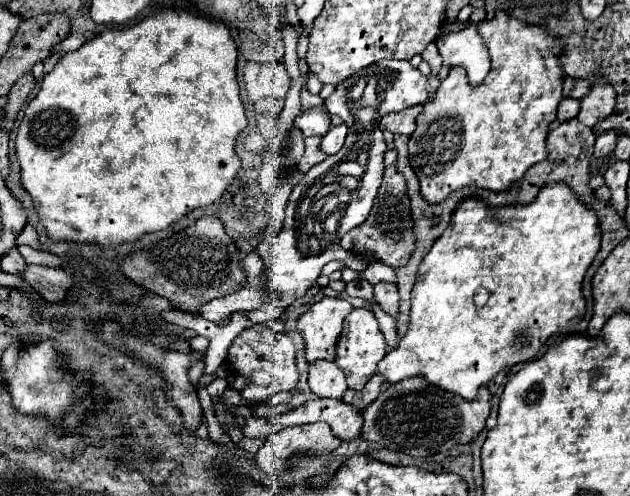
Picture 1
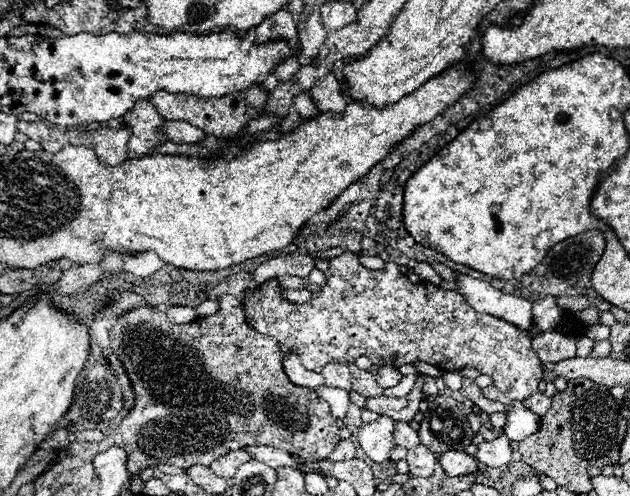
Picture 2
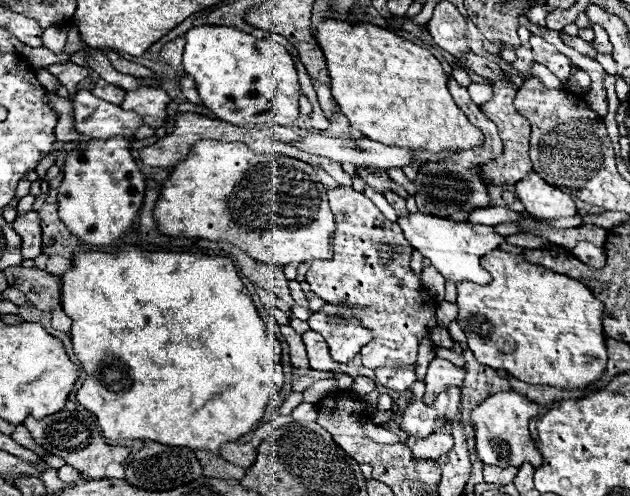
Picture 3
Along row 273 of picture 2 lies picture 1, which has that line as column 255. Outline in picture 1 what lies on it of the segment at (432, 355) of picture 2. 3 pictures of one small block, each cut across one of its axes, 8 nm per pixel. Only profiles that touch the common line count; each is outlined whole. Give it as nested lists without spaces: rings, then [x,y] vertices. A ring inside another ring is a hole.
[[[264,324],[244,330],[238,336],[236,344],[232,344],[228,350],[228,358],[234,362],[236,372],[246,374],[250,378],[250,384],[240,392],[242,398],[248,402],[260,402],[260,400],[268,400],[272,394],[280,390],[294,390],[298,382],[294,356],[296,356],[296,348],[286,334],[272,332]]]

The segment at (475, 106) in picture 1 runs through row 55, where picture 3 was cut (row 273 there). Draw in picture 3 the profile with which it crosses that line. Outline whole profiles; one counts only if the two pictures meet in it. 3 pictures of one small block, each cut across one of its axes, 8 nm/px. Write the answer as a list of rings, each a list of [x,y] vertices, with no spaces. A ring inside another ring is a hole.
[[[492,250],[482,256],[481,265],[492,274],[488,286],[458,284],[458,320],[468,338],[468,348],[476,360],[494,370],[502,370],[528,384],[546,384],[560,390],[586,388],[602,378],[608,364],[606,336],[602,328],[604,304],[578,280],[532,264],[518,254]]]

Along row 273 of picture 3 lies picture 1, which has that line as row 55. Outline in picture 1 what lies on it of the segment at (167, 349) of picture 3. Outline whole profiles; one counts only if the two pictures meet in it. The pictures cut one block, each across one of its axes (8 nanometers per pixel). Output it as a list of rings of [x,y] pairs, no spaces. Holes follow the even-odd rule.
[[[170,8],[150,14],[148,18],[130,28],[106,30],[96,38],[92,38],[90,42],[82,44],[76,52],[66,54],[54,66],[54,70],[44,76],[40,92],[36,94],[34,100],[28,102],[28,108],[24,110],[24,118],[16,134],[16,160],[20,164],[20,184],[30,194],[48,238],[52,242],[70,240],[78,244],[100,244],[100,246],[128,244],[136,242],[144,234],[166,230],[188,212],[216,202],[226,192],[236,172],[240,170],[240,158],[234,152],[234,140],[238,132],[244,130],[248,124],[236,80],[236,56],[238,56],[236,44],[230,36],[230,30],[224,24],[192,16],[190,12],[174,12]]]

